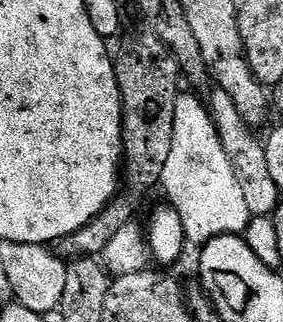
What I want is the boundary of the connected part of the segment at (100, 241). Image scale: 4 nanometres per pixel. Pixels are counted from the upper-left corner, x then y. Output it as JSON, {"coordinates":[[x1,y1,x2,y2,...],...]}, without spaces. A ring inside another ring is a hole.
{"coordinates":[[143,34,128,40,120,57,115,57,116,81,120,91,120,105,122,106,122,191,113,196,110,203,103,208,86,226,82,226,74,235,65,236,63,240,55,245,54,251,57,256,65,261,71,262,81,258,96,258,104,253,106,246,113,241,114,234,121,230,122,226,130,223,139,210,144,195,156,188,163,178,163,170,169,161,170,148,173,145,173,137,178,133,174,126,174,106,178,89,176,83,181,83,182,73,174,54,160,41,157,36]]}

